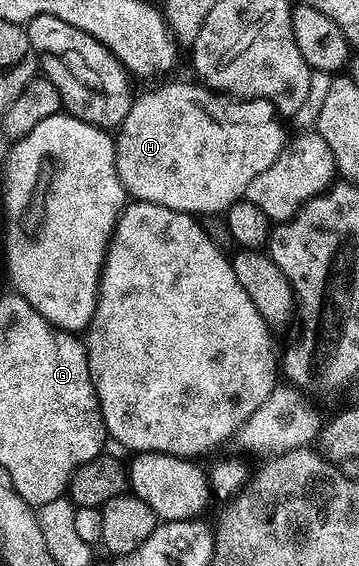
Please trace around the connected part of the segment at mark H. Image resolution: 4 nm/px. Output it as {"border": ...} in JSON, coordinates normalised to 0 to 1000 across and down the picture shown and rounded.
{"border":[[[490,143],[482,150],[446,150],[437,157],[396,166],[393,171],[387,166],[370,177],[351,210],[329,224],[329,233],[318,242],[323,253],[323,300],[334,309],[334,322],[345,327],[348,343],[359,350],[404,355],[407,359],[440,359],[451,366],[474,366],[485,373],[507,373],[538,380],[613,380],[638,369],[655,355],[671,353],[688,343],[696,316],[708,316],[708,309],[741,302],[741,295],[752,295],[752,288],[763,288],[763,281],[774,281],[780,269],[805,253],[808,242],[791,237],[791,221],[780,216],[788,212],[774,205],[769,191],[749,178],[691,175],[677,182],[649,182],[565,148],[543,148],[521,150],[513,143]]]}

